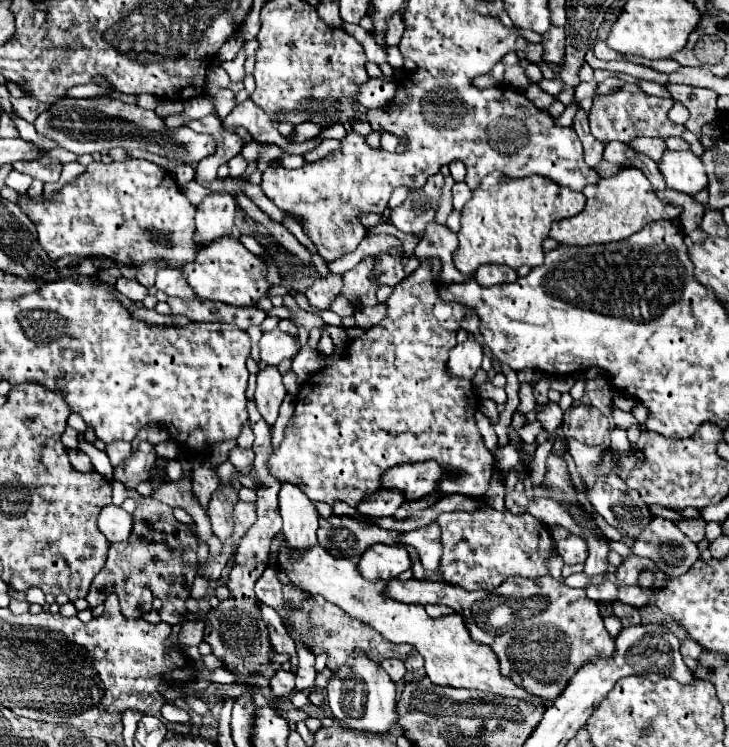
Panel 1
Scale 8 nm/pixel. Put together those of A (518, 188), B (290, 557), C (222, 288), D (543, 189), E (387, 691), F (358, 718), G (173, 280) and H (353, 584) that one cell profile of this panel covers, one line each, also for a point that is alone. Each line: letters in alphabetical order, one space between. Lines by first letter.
A D
B H
C
E F
G

